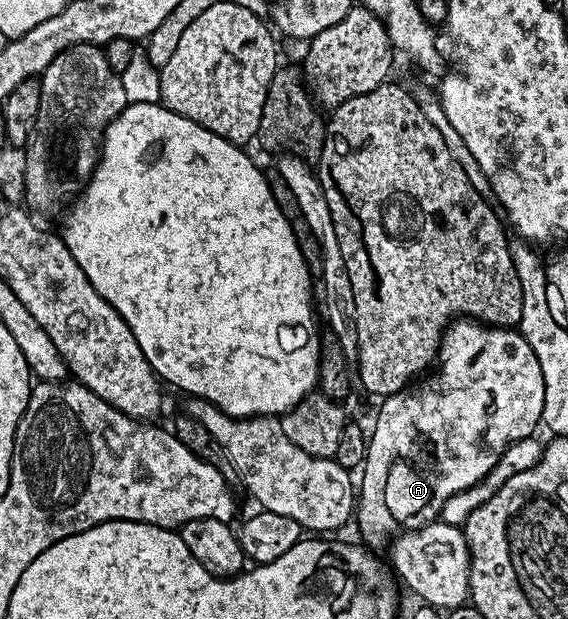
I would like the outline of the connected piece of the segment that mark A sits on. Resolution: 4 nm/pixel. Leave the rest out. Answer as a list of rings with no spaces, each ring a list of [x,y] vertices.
[[[456,320],[447,327],[443,334],[443,343],[439,346],[439,357],[437,369],[430,375],[424,386],[412,385],[398,394],[389,394],[382,399],[379,406],[379,415],[375,418],[375,427],[369,430],[367,439],[367,455],[364,457],[361,467],[363,483],[357,486],[357,522],[359,518],[359,530],[363,533],[362,541],[368,547],[375,546],[382,540],[383,534],[396,535],[398,532],[410,532],[427,526],[436,521],[442,512],[442,506],[455,493],[461,493],[471,486],[478,485],[487,473],[497,464],[499,457],[515,441],[534,435],[540,429],[543,421],[543,401],[545,400],[545,384],[541,376],[543,363],[535,354],[534,345],[519,335],[520,331],[506,326],[488,326],[474,320]]]

